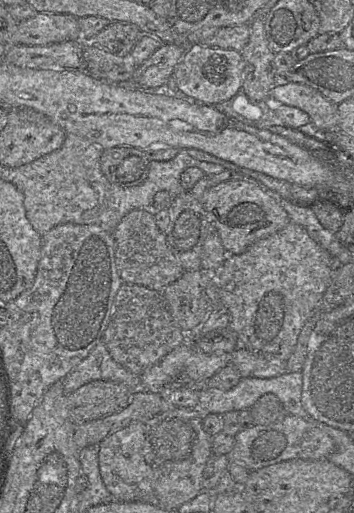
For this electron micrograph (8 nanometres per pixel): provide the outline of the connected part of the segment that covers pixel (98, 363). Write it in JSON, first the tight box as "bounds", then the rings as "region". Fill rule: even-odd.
{"bounds":[62,340,141,395],"region":[[[102,340],[62,379],[62,385],[68,395],[94,380],[121,382],[134,390],[141,388],[140,376],[132,374],[117,363]]]}

